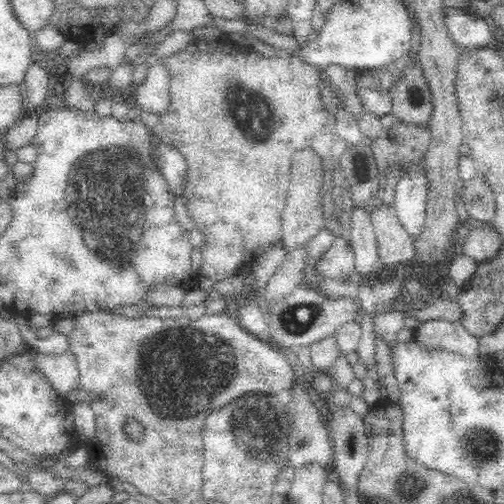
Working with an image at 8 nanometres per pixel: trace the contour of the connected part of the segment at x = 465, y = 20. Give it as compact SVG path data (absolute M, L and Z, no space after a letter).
M448 9L448 28L452 40L459 47L486 47L494 45L497 31L489 27L483 18L474 18L465 12Z

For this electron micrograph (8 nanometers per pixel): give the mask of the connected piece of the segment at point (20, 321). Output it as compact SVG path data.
M15 314L14 321L18 325L20 336L26 342L27 348L43 354L62 354L62 350L69 346L69 337L64 332L57 330L57 321L48 322L50 334L48 338L44 339L38 339L36 334L30 330L26 323L26 316Z

